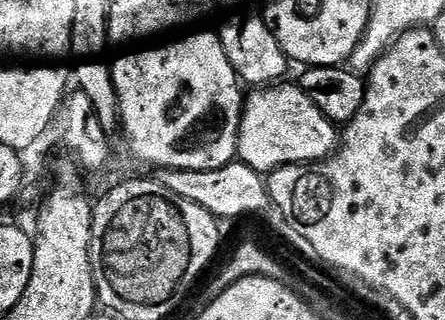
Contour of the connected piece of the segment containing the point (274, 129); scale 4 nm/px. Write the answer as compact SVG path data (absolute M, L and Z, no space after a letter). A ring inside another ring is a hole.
M269 85L263 89L256 89L245 98L244 117L240 121L240 140L236 146L239 162L250 165L250 169L261 173L271 173L280 167L293 165L307 165L319 163L335 152L338 146L337 124L329 121L314 105L314 101L299 85L284 87L285 85Z

